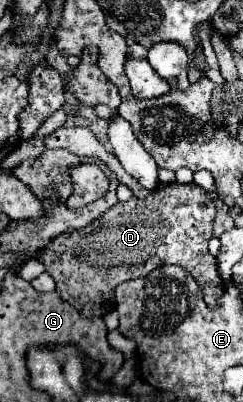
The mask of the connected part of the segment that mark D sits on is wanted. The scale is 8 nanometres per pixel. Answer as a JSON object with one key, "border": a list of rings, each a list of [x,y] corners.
{"border":[[[167,184],[145,200],[131,198],[109,208],[85,228],[59,234],[33,258],[45,264],[63,300],[77,308],[83,318],[105,316],[115,308],[115,286],[147,276],[163,264],[177,264],[197,280],[205,302],[215,306],[225,292],[225,282],[217,272],[217,260],[209,254],[207,242],[213,238],[215,204],[197,184]]]}

